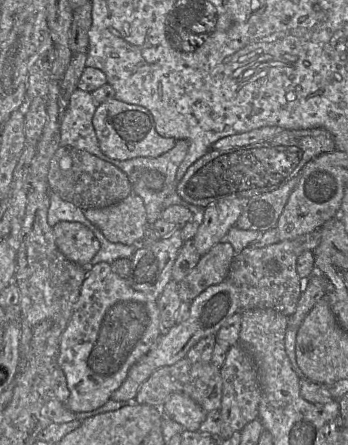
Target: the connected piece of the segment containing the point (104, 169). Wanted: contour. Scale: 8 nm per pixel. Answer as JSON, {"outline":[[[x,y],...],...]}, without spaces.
{"outline":[[[60,146],[57,149],[50,161],[47,180],[50,190],[82,210],[105,208],[132,194],[128,176],[117,166],[70,146]]]}

